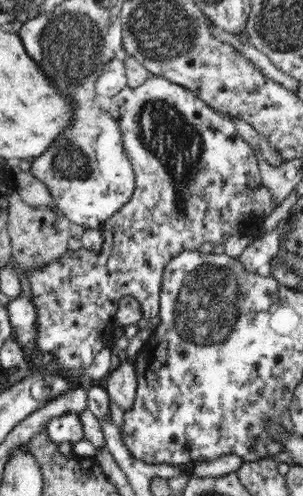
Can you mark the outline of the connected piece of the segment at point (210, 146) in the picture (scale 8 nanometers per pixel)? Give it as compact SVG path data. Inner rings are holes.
M151 75L148 76L148 80L144 81L144 84L137 85L136 88L126 86L126 88L120 90L116 96L112 96L109 111L119 124L123 138L123 147L127 159L134 169L134 179L136 179L134 196L128 200L127 204L124 204L124 206L120 208L119 212L116 212L114 216L110 216L110 219L102 224L102 232L105 235L103 248L99 253L88 250L86 247L74 251L70 250L67 254L62 254L58 260L50 262L50 264L42 265L41 267L36 267L27 274L27 279L30 281L31 286L31 296L38 316L38 350L43 353L49 352L52 355L55 354L56 364L58 364L60 373L66 378L71 378L71 380L76 383L78 383L80 378L84 376L84 373L87 372L96 354L98 354L102 348L108 346L110 337L118 327L117 308L122 297L129 296L135 298L140 303L144 319L152 319L158 316L160 312L159 290L160 287L162 287L163 268L172 258L180 256L180 252L197 250L205 242L212 243L214 246L222 243L225 244L230 236L234 236L234 234L251 237L260 230L266 218L272 214L277 206L275 199L271 196L270 190L264 186L261 180L258 159L254 149L240 136L234 121L212 110L203 100L195 96L191 90L179 84L174 84L171 80L166 80L163 76Z

